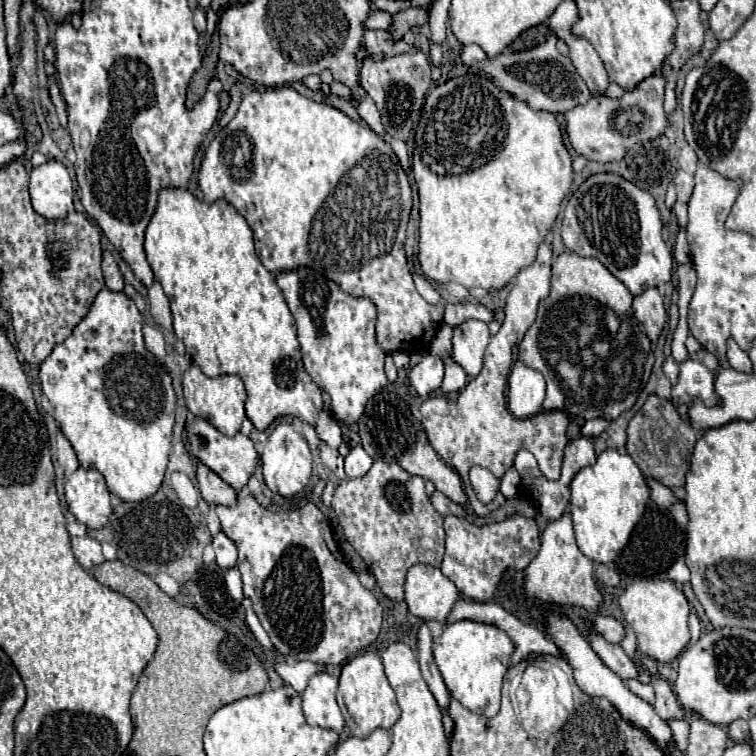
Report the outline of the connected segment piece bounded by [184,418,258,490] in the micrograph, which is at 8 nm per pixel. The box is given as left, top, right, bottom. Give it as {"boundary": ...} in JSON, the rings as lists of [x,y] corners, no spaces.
{"boundary":[[[192,418],[192,422],[186,424],[186,430],[184,430],[184,442],[188,442],[188,452],[192,458],[206,464],[212,472],[216,472],[234,490],[240,490],[242,486],[246,486],[248,478],[256,470],[258,452],[256,452],[252,440],[240,432],[234,438],[228,438],[228,436],[220,434],[210,422],[206,422],[202,418]]]}

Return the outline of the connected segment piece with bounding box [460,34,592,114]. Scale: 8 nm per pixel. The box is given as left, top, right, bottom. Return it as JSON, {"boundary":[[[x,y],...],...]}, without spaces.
{"boundary":[[[554,34],[544,44],[536,46],[532,50],[526,50],[526,52],[504,50],[496,58],[488,58],[484,54],[484,50],[476,44],[462,46],[460,60],[466,66],[472,66],[472,68],[486,72],[492,80],[498,82],[498,86],[504,92],[508,92],[510,96],[514,96],[520,102],[526,102],[532,110],[546,110],[552,114],[560,114],[560,112],[566,112],[578,104],[588,102],[592,96],[586,82],[576,74],[570,58],[562,56],[556,50],[556,36]]]}

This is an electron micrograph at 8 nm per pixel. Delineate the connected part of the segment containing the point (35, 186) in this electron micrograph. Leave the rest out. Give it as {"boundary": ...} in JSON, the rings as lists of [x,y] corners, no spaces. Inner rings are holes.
{"boundary":[[[48,160],[30,174],[32,208],[48,218],[64,218],[72,206],[74,184],[66,166],[58,160]]]}

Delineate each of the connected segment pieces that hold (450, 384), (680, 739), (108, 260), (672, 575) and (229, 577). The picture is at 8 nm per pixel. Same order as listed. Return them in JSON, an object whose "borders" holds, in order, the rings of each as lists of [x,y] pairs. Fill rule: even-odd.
{"borders":[[[[446,366],[446,374],[442,380],[442,394],[452,394],[452,392],[460,392],[466,386],[466,372],[460,366]]],[[[672,720],[670,722],[670,728],[672,728],[672,738],[674,742],[678,744],[678,748],[684,752],[686,746],[688,746],[688,730],[690,730],[690,724],[686,720]]],[[[104,252],[102,256],[102,272],[104,272],[104,280],[106,280],[106,288],[112,292],[120,292],[124,288],[124,280],[122,274],[112,258],[110,252]]],[[[682,558],[676,560],[676,562],[668,568],[668,578],[670,578],[672,582],[676,582],[676,584],[686,584],[686,582],[690,580],[690,570],[686,568],[686,564],[684,564]]],[[[230,568],[230,570],[226,570],[226,574],[224,574],[224,582],[226,582],[226,590],[228,590],[228,594],[230,594],[236,602],[240,602],[244,596],[242,596],[242,580],[240,580],[240,572],[238,572],[238,568]]]]}

